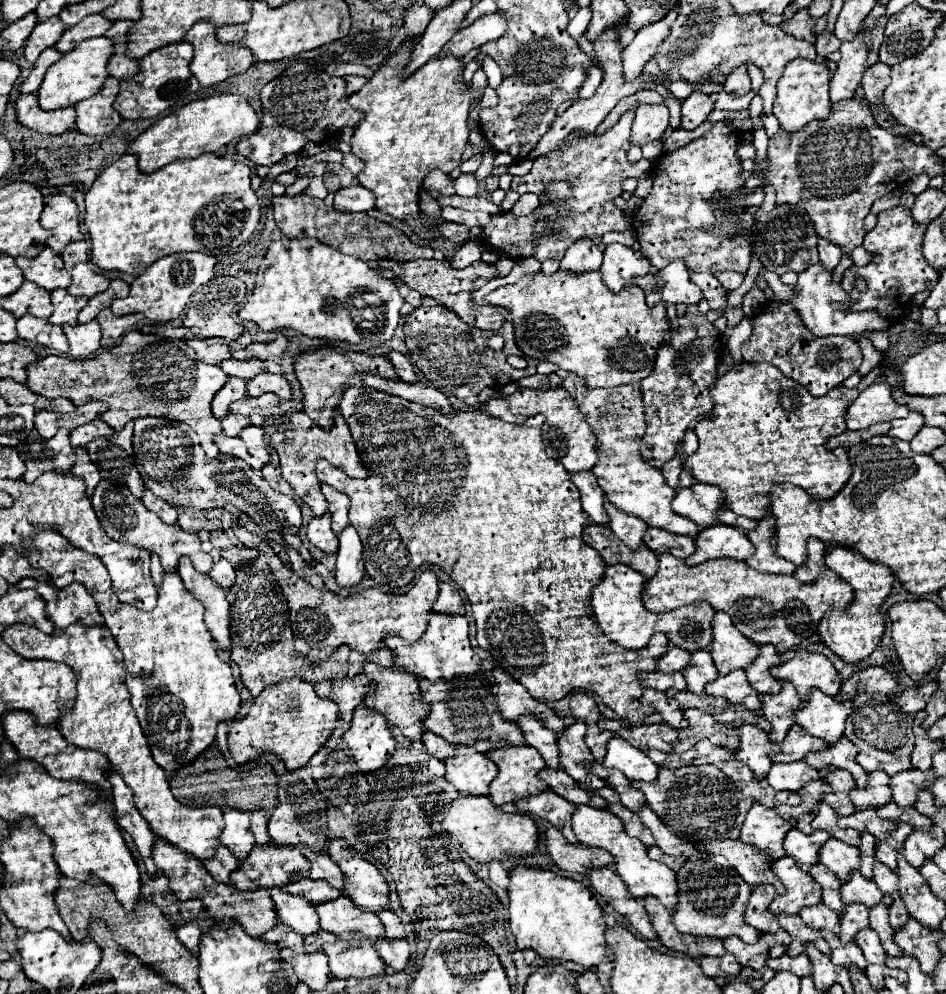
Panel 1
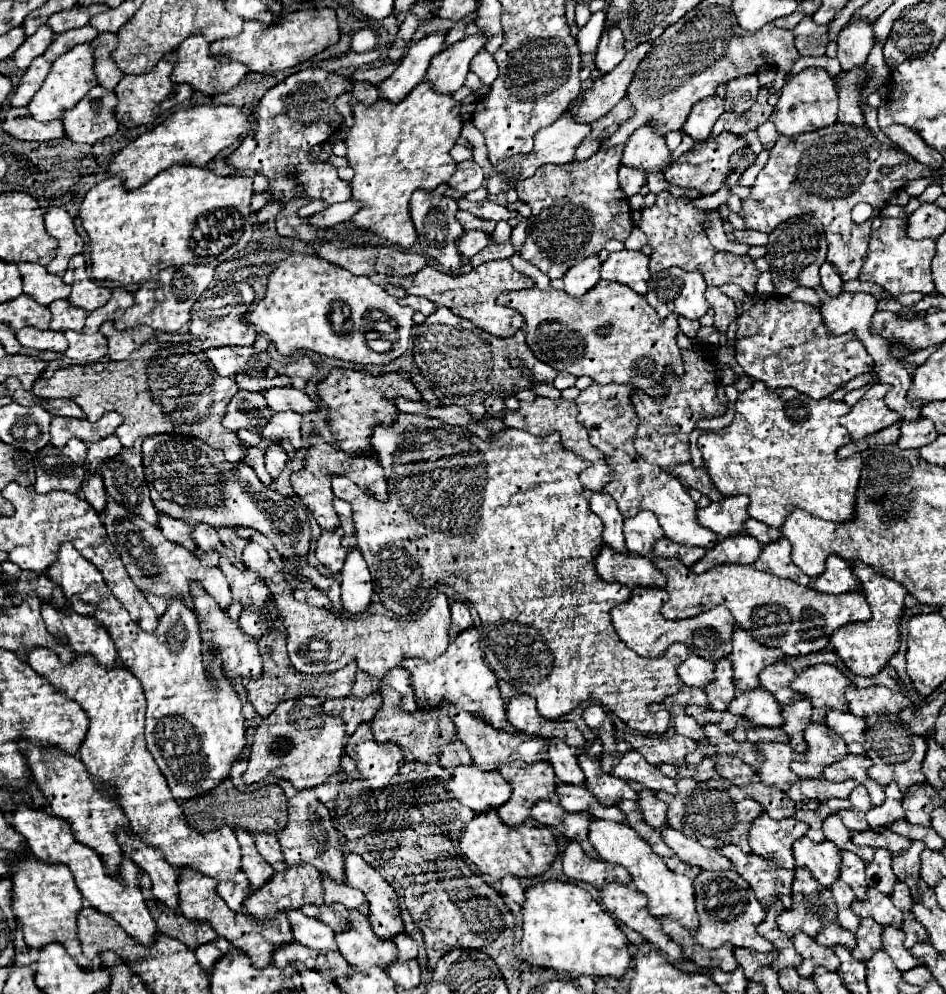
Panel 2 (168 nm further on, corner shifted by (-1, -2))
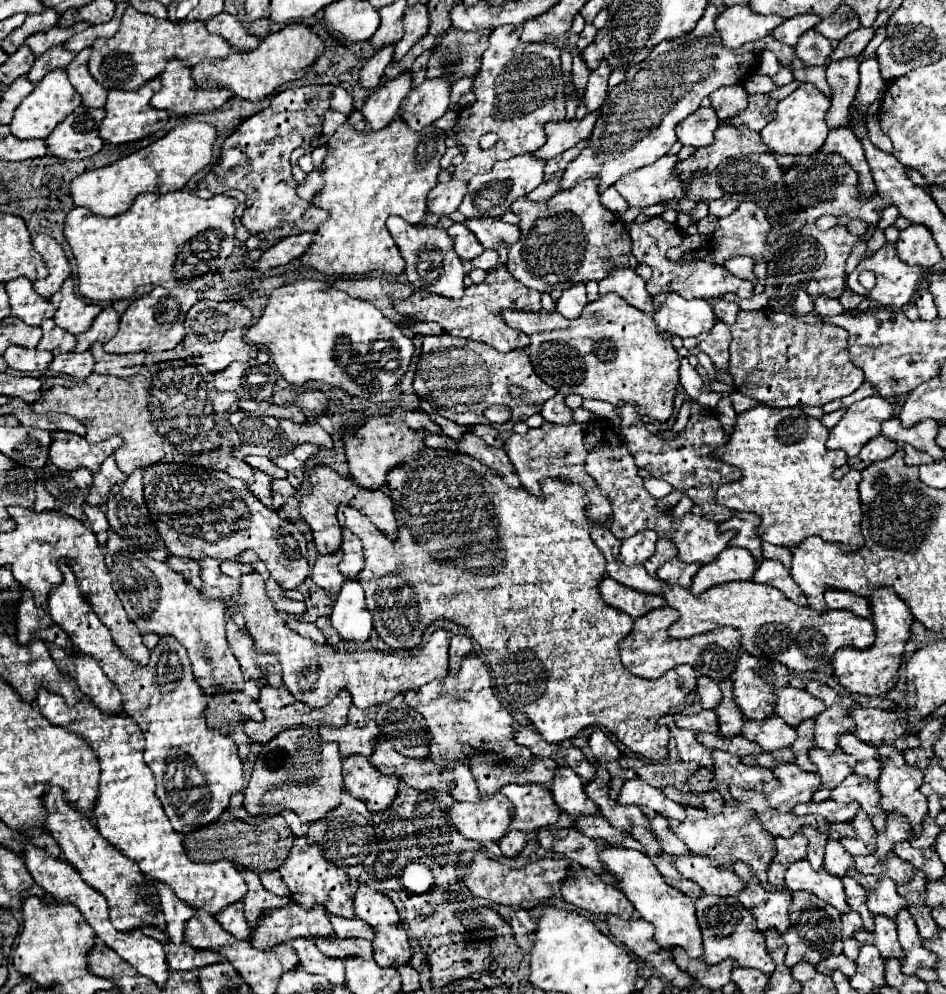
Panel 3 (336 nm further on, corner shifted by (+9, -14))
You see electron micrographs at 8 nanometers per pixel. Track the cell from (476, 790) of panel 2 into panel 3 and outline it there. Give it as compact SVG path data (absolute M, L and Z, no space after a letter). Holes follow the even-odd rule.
M500 792L480 798L478 802L454 802L448 808L448 816L458 832L480 844L498 840L508 830L508 822L514 814L514 806Z

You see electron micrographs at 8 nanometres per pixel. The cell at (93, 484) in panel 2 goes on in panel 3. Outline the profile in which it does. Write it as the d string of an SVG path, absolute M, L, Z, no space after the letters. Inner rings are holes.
M84 504L84 514L90 522L90 528L92 532L96 534L100 546L106 544L106 538L108 538L108 522L106 522L106 516L102 512L100 506L90 506L90 504Z

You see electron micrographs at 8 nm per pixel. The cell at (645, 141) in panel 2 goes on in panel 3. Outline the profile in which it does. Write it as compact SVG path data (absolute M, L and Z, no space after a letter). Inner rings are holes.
M662 156L658 162L634 170L622 176L614 188L628 200L630 208L622 216L624 222L632 224L644 206L652 206L658 202L682 198L682 188L678 186L678 178L674 172L678 158Z

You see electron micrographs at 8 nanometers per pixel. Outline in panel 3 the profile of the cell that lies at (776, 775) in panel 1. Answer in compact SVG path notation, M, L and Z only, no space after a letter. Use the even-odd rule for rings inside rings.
M824 800L824 802L804 802L804 804L796 804L794 806L794 814L802 816L802 814L818 814L822 818L826 818L828 822L850 822L850 818L854 818L854 814L860 810L858 802L834 802L834 800Z

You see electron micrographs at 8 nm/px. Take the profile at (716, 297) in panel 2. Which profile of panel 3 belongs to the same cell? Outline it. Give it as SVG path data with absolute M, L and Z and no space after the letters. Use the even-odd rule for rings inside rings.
M716 322L710 334L698 344L698 348L710 356L716 368L728 370L728 344L730 344L730 326L726 326L724 322Z

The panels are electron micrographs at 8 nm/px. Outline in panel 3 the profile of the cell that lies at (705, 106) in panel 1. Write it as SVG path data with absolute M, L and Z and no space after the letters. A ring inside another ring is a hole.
M698 108L694 114L684 118L676 126L676 136L680 144L688 146L708 146L710 140L714 140L714 130L718 128L718 118L714 114L714 108Z

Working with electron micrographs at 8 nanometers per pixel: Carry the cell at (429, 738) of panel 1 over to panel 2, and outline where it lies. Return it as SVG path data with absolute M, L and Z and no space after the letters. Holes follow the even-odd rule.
M460 740L446 744L444 750L442 750L442 756L440 756L440 766L454 768L454 766L460 766L460 764L472 764L468 748Z

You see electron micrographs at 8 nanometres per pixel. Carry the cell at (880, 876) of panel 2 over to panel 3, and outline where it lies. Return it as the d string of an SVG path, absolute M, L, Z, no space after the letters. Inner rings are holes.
M880 876L874 890L868 892L868 910L872 914L886 914L894 918L894 914L902 908L908 908L908 900L896 892L896 884L888 876Z

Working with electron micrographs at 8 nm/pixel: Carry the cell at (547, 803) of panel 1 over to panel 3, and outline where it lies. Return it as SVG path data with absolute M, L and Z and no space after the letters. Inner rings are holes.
M540 828L536 832L536 838L544 850L550 850L550 852L558 850L560 854L564 854L564 858L570 858L572 862L576 862L582 868L590 868L596 874L604 872L602 864L598 862L598 850L606 846L604 840L588 838L574 828L568 828L568 830Z

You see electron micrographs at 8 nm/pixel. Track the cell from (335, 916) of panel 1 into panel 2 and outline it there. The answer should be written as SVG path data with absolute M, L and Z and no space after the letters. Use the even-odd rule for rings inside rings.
M350 910L350 920L352 928L336 934L336 942L340 954L352 968L356 968L358 972L364 972L372 966L386 970L386 966L398 960L396 944L376 938L376 934L372 934L368 918L364 918L356 910Z

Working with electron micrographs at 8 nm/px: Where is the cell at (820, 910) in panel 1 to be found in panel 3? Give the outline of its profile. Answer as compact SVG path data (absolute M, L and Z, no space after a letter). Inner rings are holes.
M832 954L832 956L824 958L824 960L820 960L816 964L816 970L826 972L826 974L830 974L832 970L842 970L842 974L846 974L850 978L850 976L854 976L854 966L856 964L850 962L844 954Z

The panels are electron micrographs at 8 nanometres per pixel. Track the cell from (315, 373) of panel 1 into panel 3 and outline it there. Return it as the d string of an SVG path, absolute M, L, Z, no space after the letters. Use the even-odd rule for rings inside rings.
M402 406L390 408L388 414L376 414L366 416L362 420L362 426L358 428L344 428L342 440L344 440L344 452L346 452L346 464L354 478L354 482L362 488L382 488L386 484L386 474L390 468L404 462L406 456L416 454L424 448L422 434L430 432L442 432L438 424L434 424L424 412L416 410L404 410Z

